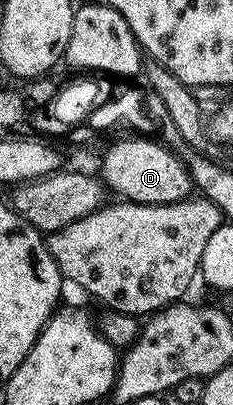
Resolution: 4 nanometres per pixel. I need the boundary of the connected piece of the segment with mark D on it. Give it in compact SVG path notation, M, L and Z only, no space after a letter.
M131 134L131 139L118 139L102 155L100 178L107 188L115 191L115 196L132 203L175 203L191 198L192 182L190 170L184 159L177 155L166 143L154 137Z

